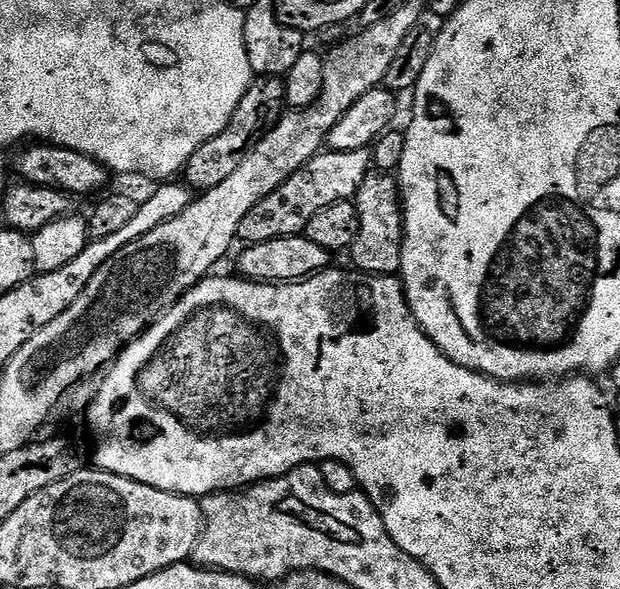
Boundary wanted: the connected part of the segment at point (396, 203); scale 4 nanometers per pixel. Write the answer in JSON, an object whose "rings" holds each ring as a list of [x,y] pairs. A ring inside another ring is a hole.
{"rings":[[[369,172],[354,200],[358,207],[358,235],[350,250],[352,261],[356,264],[353,266],[373,277],[399,274],[404,246],[404,206],[397,178],[387,172]]]}

